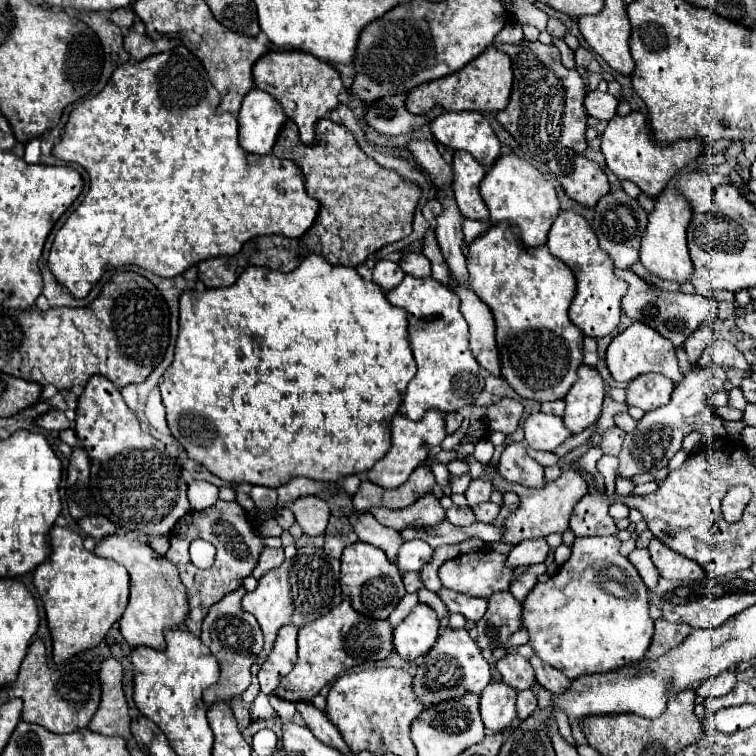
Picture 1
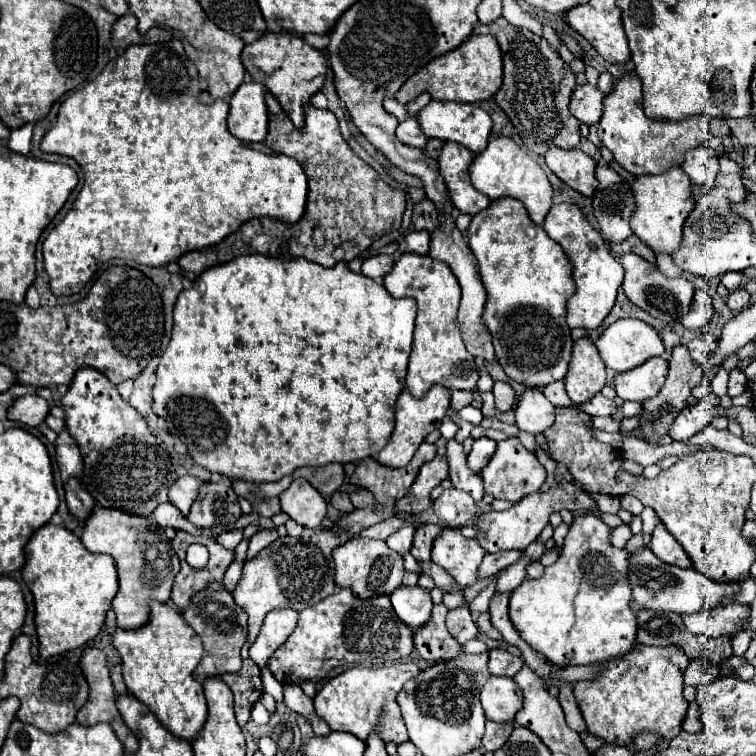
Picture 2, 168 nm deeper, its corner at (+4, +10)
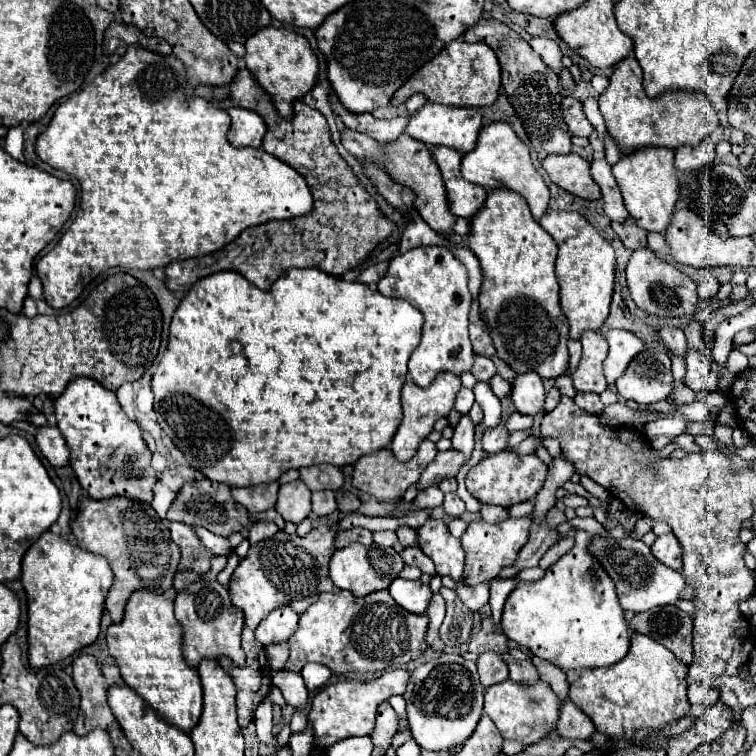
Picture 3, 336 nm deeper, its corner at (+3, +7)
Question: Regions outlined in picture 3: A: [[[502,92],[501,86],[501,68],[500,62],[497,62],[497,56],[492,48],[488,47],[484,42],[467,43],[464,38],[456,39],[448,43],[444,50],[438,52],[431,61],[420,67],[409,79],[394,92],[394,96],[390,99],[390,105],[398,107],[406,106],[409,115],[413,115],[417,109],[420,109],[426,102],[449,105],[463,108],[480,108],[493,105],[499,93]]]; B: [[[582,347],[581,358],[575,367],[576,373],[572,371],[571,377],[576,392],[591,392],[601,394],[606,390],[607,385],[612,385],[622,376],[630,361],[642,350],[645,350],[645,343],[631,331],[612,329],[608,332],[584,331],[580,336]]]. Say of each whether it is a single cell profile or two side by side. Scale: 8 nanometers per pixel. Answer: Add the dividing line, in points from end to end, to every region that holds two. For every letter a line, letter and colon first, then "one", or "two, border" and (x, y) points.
A: two, border (427, 101), (419, 92), (415, 92), (405, 103)
B: two, border (604, 333), (608, 350), (602, 363), (602, 371), (607, 384)

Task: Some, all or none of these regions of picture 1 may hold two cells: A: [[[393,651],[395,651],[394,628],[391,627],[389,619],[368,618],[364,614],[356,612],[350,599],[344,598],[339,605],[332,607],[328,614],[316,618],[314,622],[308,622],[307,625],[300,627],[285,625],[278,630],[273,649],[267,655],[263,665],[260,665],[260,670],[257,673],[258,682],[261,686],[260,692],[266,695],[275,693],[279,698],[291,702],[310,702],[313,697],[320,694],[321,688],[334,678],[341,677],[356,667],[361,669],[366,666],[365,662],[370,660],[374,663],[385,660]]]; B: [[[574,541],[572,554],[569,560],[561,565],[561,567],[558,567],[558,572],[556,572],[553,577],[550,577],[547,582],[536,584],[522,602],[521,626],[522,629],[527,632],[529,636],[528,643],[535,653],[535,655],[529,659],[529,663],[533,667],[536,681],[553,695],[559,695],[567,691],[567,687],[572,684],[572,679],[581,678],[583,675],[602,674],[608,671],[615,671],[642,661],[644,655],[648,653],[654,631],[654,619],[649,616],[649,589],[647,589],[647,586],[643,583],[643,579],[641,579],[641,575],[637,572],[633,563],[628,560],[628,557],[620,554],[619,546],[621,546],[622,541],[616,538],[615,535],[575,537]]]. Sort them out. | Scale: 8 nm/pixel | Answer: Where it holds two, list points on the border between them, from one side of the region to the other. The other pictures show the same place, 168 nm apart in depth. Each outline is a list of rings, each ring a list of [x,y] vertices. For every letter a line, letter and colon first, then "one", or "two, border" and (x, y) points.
A: two, border (298, 627), (296, 635), (296, 661), (276, 685), (273, 690), (274, 692)
B: two, border (535, 655), (552, 667), (560, 669), (571, 679)

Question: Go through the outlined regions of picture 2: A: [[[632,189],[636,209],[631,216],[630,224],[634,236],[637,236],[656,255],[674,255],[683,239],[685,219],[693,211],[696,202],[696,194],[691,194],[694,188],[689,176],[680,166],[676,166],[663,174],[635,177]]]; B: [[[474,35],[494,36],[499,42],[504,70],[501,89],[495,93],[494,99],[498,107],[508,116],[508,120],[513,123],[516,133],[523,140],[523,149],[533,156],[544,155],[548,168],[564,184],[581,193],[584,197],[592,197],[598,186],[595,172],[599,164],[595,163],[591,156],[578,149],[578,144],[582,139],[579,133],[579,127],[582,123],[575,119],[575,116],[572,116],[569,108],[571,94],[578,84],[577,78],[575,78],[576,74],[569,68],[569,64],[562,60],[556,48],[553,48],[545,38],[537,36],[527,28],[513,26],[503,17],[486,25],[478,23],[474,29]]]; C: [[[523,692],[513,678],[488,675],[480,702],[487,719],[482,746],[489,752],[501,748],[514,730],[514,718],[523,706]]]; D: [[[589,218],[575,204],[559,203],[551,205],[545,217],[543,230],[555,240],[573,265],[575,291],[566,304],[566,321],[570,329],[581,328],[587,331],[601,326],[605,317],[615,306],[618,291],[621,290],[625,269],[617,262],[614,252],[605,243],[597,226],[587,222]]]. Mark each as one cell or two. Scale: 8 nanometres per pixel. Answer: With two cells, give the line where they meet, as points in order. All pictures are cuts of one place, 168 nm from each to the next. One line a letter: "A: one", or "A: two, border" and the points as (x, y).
A: one
B: two, border (577, 149), (565, 149), (553, 145), (543, 154)
C: two, border (487, 720), (490, 719), (495, 722), (511, 721), (513, 723)
D: one

